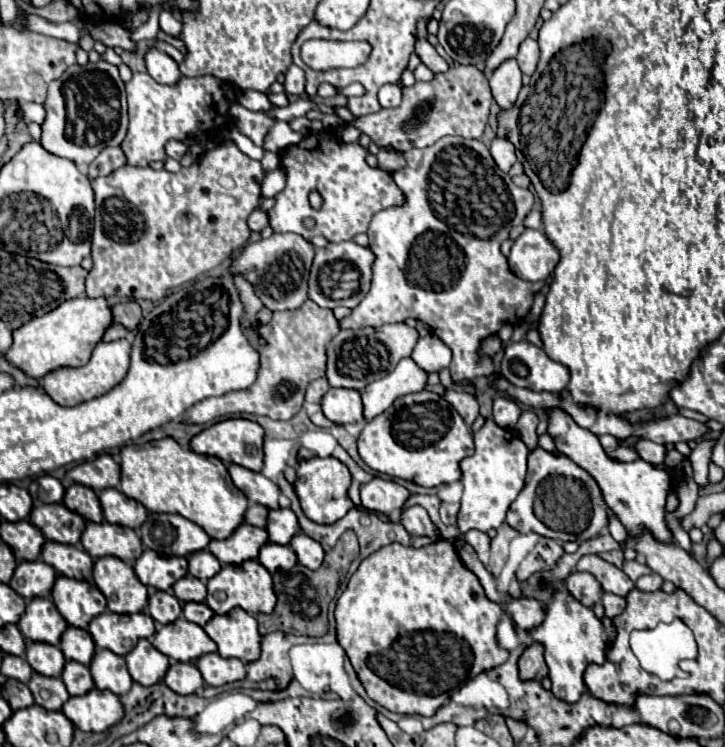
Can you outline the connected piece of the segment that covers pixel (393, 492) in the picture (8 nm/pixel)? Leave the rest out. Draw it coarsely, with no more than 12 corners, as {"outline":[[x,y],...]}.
{"outline":[[381,477],[361,485],[363,507],[387,517],[411,493]]}

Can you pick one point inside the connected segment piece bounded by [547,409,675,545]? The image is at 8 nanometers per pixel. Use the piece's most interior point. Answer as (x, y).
(636, 492)

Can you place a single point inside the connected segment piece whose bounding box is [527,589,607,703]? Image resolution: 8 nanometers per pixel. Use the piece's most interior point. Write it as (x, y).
(572, 636)

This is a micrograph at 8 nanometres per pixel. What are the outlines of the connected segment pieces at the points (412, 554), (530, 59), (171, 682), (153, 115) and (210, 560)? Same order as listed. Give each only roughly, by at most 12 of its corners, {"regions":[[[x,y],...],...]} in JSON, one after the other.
{"regions":[[[455,537],[391,543],[337,601],[367,695],[431,717],[509,657]],[[527,37],[515,61],[525,75],[533,75],[539,63],[539,45]],[[173,661],[163,681],[183,695],[205,687],[195,663]],[[149,73],[125,85],[127,163],[165,161],[163,145],[225,127],[235,89]],[[209,549],[189,555],[189,573],[207,583],[221,571]]]}

